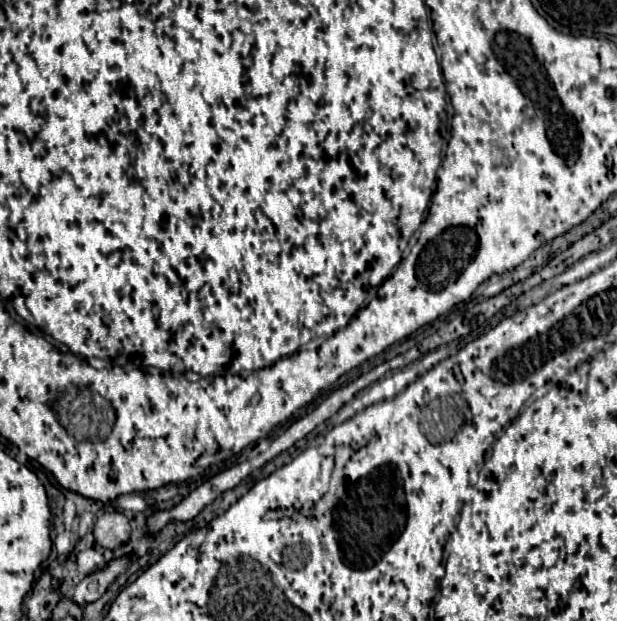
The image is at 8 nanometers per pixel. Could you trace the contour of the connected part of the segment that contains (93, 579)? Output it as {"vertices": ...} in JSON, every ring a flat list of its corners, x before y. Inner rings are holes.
{"vertices":[[118,558,118,560,112,560,104,570,98,570,90,576,86,576,78,586,76,586,76,592,74,592,74,600,78,604,88,604,88,602,94,602,98,600,106,588,116,580,116,576,130,564,128,558]]}

